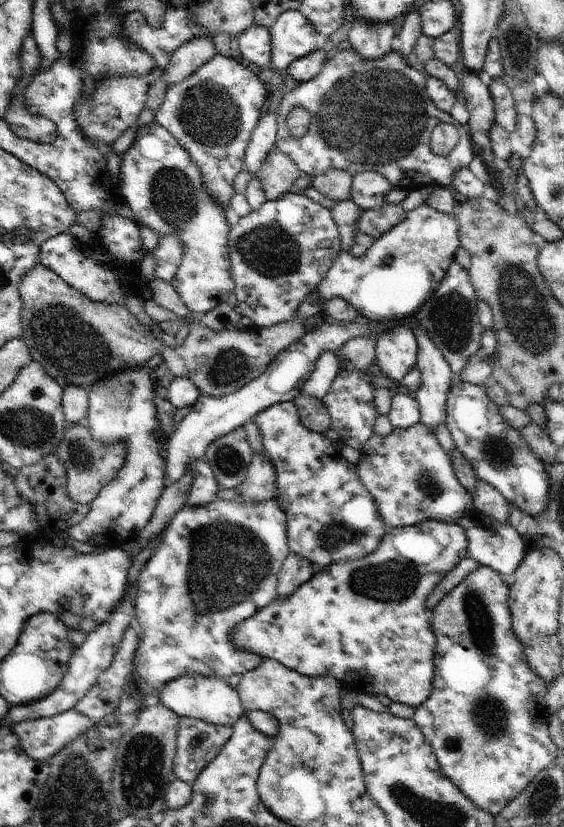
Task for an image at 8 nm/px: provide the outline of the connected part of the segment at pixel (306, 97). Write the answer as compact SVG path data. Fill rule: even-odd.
M352 47L339 48L328 58L318 76L300 83L283 96L277 108L276 146L287 154L293 163L306 174L317 177L330 169L347 170L351 176L364 171L374 171L385 176L394 188L417 191L424 187L449 187L454 171L472 167L475 158L468 125L461 125L449 112L440 110L426 92L427 75L410 66L396 48L383 57L364 58ZM294 106L303 106L311 112L312 122L302 138L294 138L286 126L289 111ZM440 123L452 123L459 128L460 140L448 156L441 157L431 151L430 141L434 128Z

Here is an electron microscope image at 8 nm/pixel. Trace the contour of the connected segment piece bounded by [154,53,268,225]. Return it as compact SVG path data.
M218 53L196 72L168 88L154 113L155 122L173 134L198 165L203 187L226 213L231 225L235 219L231 208L232 197L236 194L234 178L243 169L245 150L268 94L265 82L258 75L233 57Z

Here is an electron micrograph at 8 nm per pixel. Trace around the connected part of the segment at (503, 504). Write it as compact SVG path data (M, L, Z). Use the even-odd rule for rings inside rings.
M477 478L473 492L473 506L477 512L483 512L503 523L509 522L509 510L511 509L509 502L500 491L485 480Z

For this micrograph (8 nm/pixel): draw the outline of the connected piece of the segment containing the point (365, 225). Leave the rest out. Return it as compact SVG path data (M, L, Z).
M384 202L381 207L362 211L357 223L356 234L371 236L378 240L394 226L400 224L407 217L407 212L401 205Z

